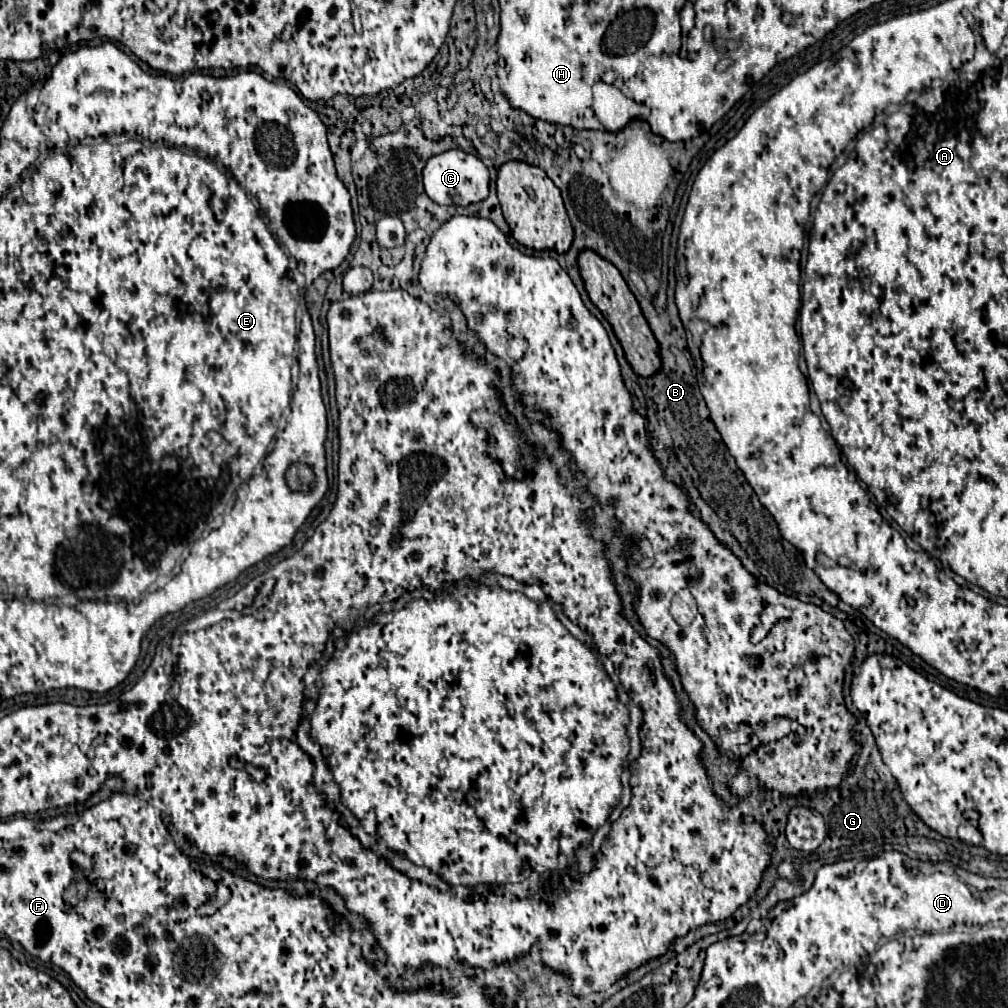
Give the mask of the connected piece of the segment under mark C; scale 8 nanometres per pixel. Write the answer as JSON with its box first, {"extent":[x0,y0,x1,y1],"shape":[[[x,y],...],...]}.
{"extent":[424,148,490,207],"shape":[[[458,148],[442,152],[438,156],[432,156],[424,166],[424,190],[426,194],[436,202],[444,206],[466,207],[468,204],[480,202],[488,196],[490,190],[490,176],[484,162],[472,154],[466,154]]]}

